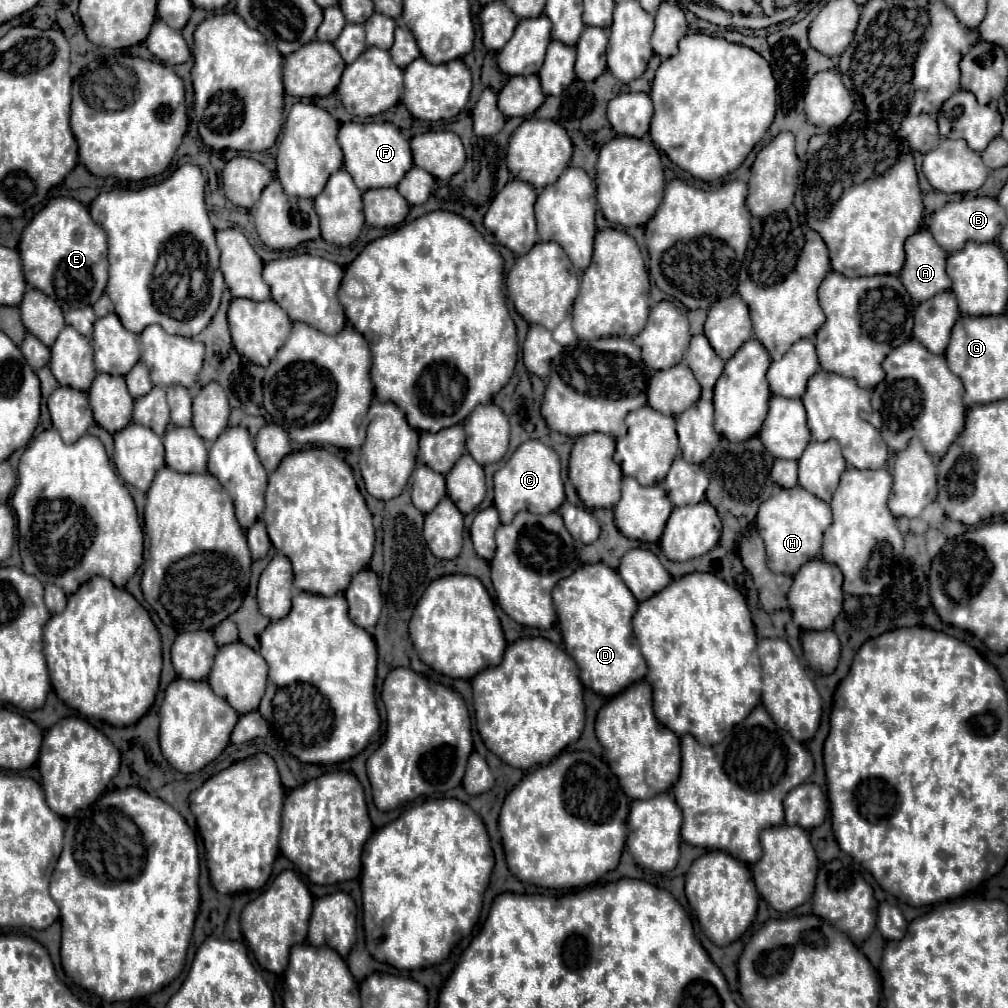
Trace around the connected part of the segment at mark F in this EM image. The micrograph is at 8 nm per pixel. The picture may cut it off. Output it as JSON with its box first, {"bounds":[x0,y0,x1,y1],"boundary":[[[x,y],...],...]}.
{"bounds":[338,123,412,191],"boundary":[[[344,123],[338,131],[338,143],[344,151],[344,169],[362,191],[374,187],[396,187],[404,173],[412,169],[410,143],[392,123]]]}

